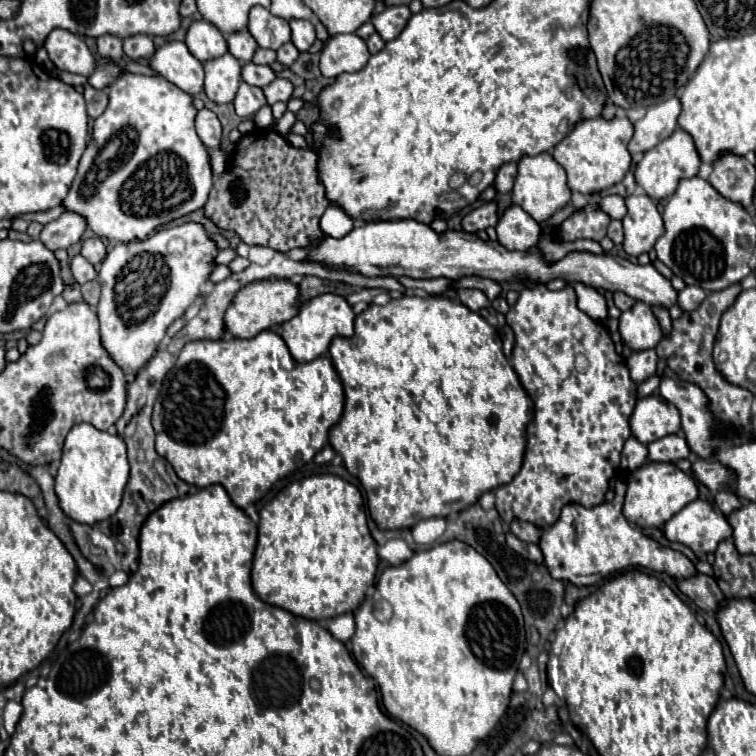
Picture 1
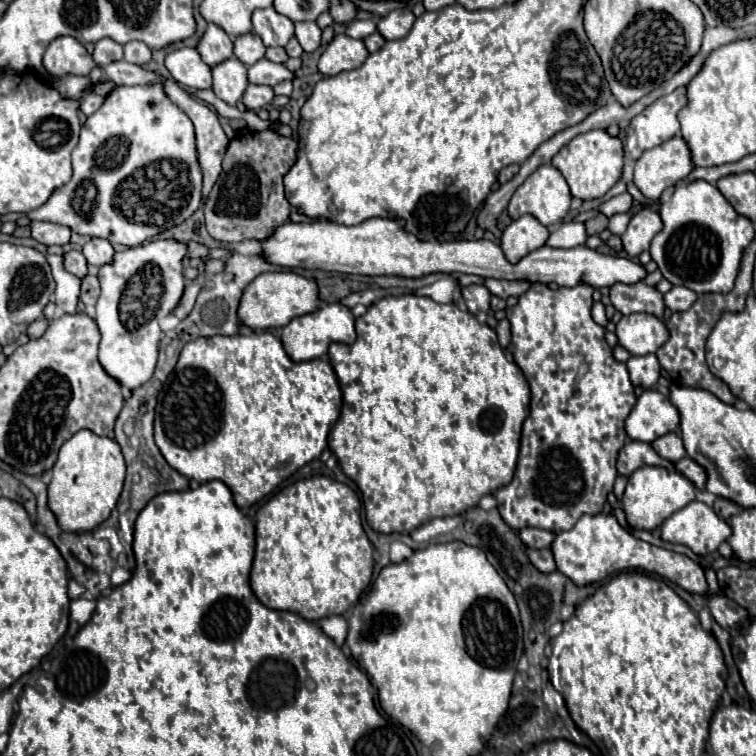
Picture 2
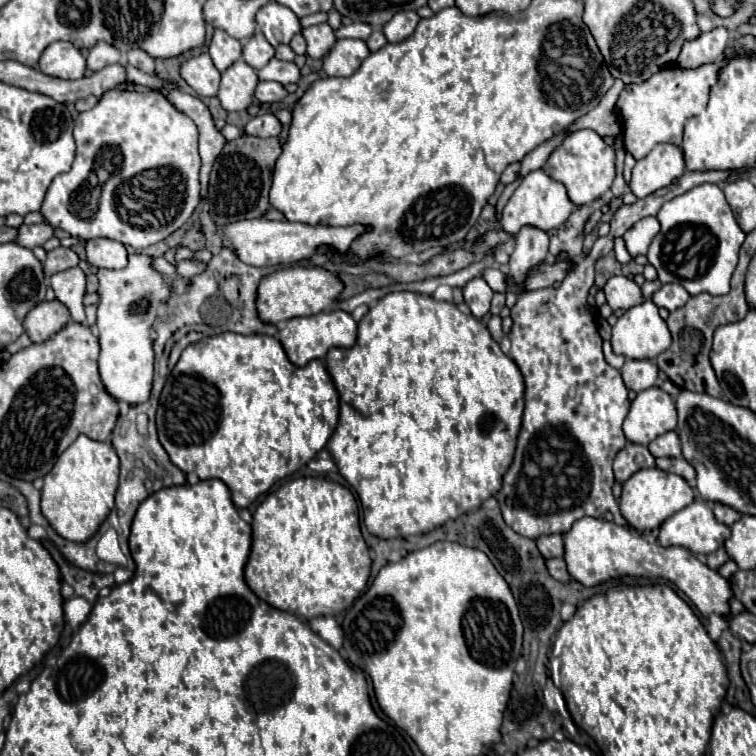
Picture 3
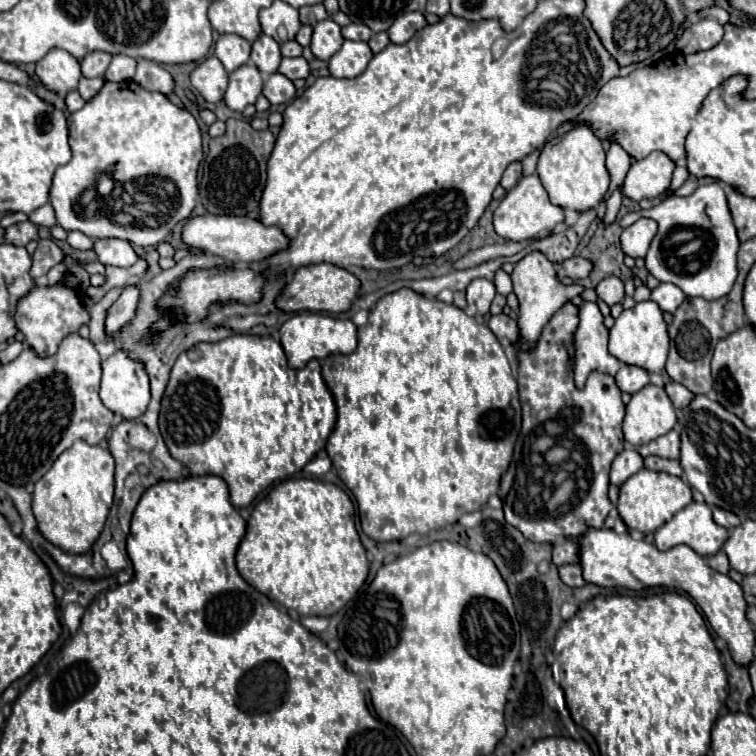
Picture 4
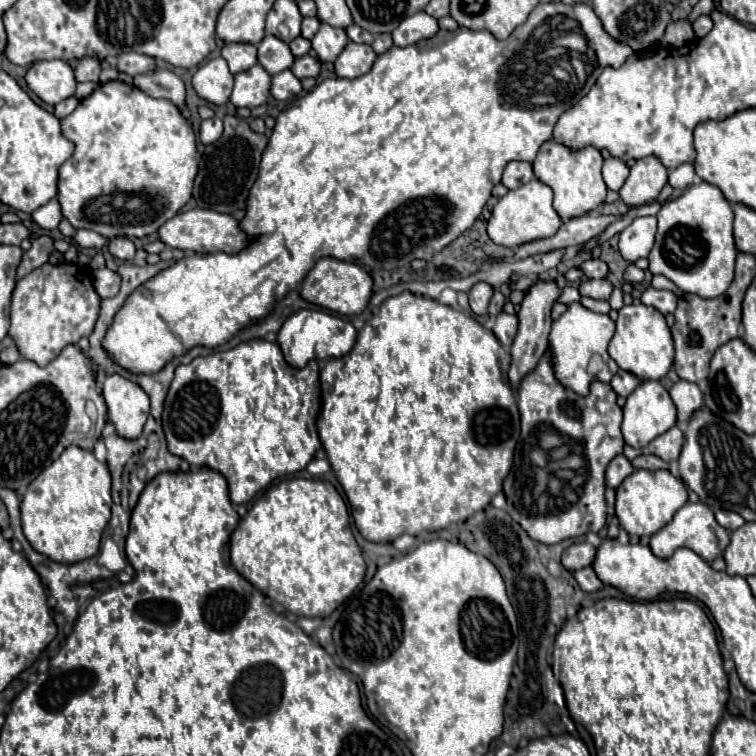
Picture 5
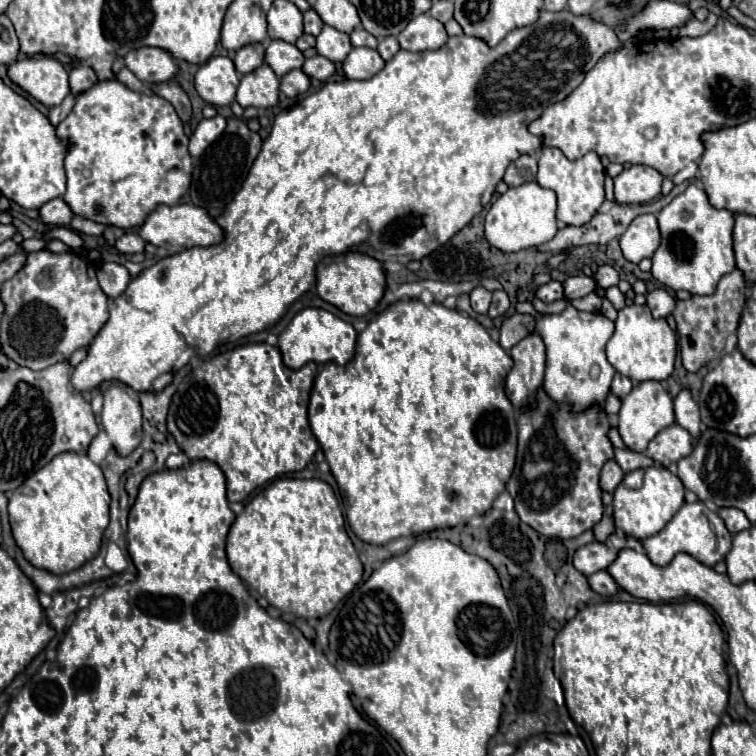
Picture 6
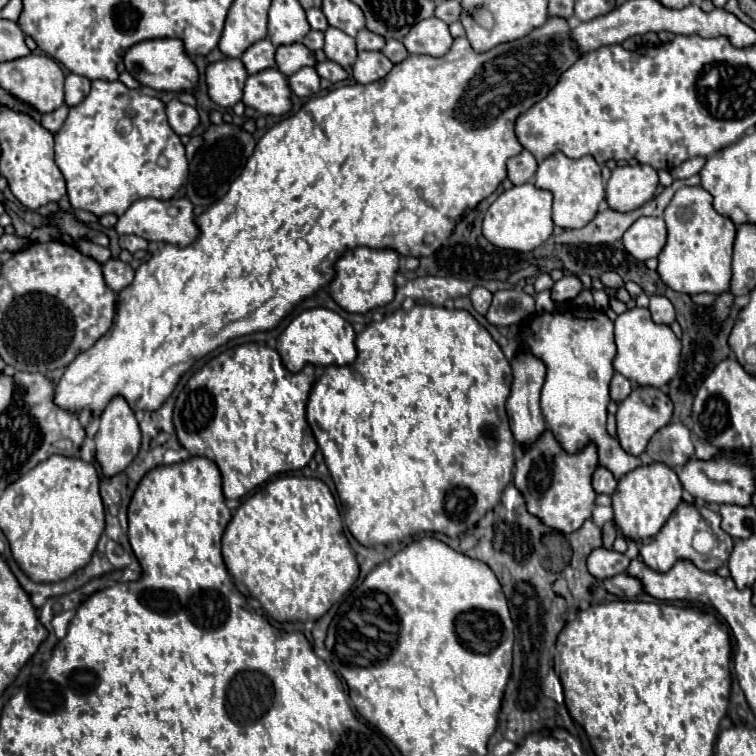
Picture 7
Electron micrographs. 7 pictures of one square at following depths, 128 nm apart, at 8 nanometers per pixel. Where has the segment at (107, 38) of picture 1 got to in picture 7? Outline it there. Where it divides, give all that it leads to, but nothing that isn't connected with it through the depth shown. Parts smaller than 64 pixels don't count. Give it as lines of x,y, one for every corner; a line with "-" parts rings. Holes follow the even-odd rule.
68,74
66,76
66,104
76,106
84,96
90,92
90,80
80,74

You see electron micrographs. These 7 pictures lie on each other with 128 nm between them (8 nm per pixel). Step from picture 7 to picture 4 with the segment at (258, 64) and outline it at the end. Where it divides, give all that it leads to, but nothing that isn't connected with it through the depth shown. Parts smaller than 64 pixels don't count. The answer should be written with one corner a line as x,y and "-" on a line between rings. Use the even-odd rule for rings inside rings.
222,34
214,46
214,56
222,62
226,72
232,72
250,60
250,42
236,34

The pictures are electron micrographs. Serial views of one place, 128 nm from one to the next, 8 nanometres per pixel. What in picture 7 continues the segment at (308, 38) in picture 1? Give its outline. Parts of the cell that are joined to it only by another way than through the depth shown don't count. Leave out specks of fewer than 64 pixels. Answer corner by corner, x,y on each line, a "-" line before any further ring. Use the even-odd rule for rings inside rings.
328,28
324,32
324,54
328,60
340,64
342,68
350,68
356,60
356,44
354,44
354,38
344,34
342,30
338,28

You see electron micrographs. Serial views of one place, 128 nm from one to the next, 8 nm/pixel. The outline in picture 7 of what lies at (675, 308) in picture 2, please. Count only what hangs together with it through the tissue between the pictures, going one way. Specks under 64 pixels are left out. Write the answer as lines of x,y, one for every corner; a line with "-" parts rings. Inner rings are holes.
650,296
650,312
652,312
652,320
658,324
672,324
674,322
674,306
666,296

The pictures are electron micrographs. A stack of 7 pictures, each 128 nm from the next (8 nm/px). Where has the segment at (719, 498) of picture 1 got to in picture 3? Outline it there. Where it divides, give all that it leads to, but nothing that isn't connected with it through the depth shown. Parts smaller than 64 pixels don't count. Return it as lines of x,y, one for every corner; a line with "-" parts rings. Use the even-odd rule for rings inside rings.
714,504
714,516
716,516
716,520
720,520
722,524
730,526
730,524
734,524
734,522
740,518
740,512
736,512
734,508
730,508
730,506
726,506
726,504

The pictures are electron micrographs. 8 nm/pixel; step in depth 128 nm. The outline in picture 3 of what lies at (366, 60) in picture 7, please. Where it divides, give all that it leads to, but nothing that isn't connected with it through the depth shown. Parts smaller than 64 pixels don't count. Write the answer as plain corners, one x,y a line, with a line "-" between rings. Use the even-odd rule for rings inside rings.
336,40
334,48
322,58
322,70
328,76
352,76
368,54
370,50
364,40

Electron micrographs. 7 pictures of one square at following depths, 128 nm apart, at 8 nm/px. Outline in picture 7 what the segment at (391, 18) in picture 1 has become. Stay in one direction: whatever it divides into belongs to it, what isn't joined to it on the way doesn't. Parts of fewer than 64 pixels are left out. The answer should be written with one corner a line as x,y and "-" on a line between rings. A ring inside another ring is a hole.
432,16
414,24
402,42
410,54
444,56
452,46
452,36
448,32
448,24

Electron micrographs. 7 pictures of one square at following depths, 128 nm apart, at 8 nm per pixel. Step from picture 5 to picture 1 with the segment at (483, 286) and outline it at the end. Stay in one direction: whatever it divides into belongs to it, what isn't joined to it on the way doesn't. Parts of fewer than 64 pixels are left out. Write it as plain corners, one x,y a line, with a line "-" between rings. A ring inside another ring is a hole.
456,290
456,292
458,292
460,302
466,304
474,312
478,312
480,308
484,308
486,302
488,302
488,298
484,296
484,292
480,292
480,290

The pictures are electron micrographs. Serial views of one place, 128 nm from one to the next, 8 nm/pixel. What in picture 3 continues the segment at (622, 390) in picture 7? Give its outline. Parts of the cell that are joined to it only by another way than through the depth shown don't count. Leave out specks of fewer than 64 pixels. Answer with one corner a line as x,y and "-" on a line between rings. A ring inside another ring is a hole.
626,360
620,372
626,386
634,392
652,388
658,378
658,366
652,360

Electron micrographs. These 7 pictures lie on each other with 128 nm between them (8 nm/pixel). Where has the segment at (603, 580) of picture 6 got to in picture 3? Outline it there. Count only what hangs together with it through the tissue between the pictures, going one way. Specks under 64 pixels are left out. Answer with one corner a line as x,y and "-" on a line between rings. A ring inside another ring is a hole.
550,558
550,560
546,560
546,570
550,572
552,578
556,578
560,582
568,582
570,580
566,564
564,564
562,558

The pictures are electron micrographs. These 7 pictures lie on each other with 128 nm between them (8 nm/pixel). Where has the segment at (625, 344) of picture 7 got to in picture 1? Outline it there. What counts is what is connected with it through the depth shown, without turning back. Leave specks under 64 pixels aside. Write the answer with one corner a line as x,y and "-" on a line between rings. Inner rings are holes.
636,302
630,310
620,316
620,336
632,350
654,348
660,338
660,324
652,308
644,302

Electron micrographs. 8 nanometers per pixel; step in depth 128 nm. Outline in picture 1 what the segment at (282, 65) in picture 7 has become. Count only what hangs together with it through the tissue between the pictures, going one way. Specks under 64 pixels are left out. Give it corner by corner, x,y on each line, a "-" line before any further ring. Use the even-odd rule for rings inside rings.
240,30
240,32
234,32
226,38
228,42
228,52
238,58
238,60
244,60
244,62
250,62
252,60
252,54
256,52
258,44
256,40
252,38
252,34
248,30

